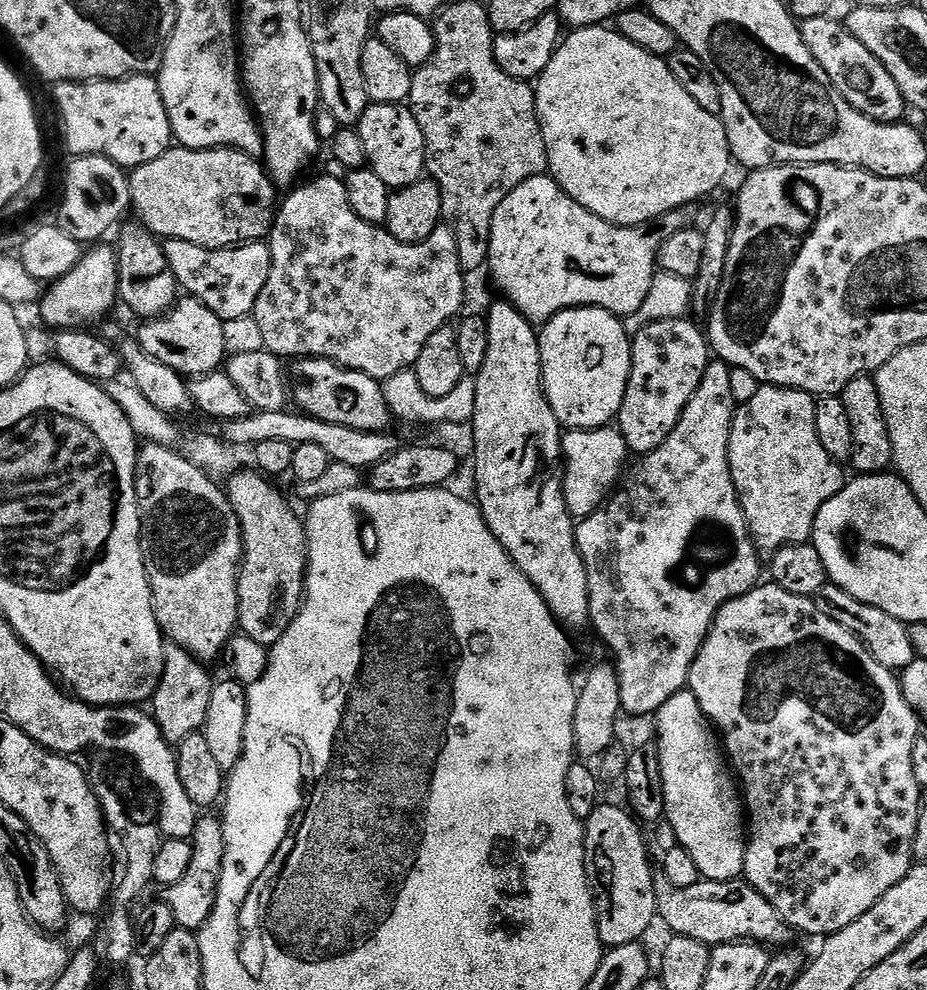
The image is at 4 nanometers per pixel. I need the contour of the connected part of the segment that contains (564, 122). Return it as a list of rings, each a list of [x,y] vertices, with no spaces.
[[[608,26],[598,28],[578,28],[569,31],[561,39],[560,47],[556,49],[554,58],[550,58],[550,66],[540,75],[539,80],[535,81],[536,89],[536,113],[540,119],[540,129],[542,138],[546,142],[546,154],[548,155],[548,172],[553,180],[558,182],[558,186],[578,206],[598,214],[611,224],[620,224],[624,228],[635,228],[638,224],[648,224],[652,220],[657,220],[662,214],[667,212],[679,212],[687,209],[687,204],[692,204],[695,200],[700,200],[703,196],[708,196],[724,179],[728,176],[728,164],[733,163],[732,151],[728,149],[728,139],[724,122],[719,116],[710,114],[686,94],[686,89],[678,83],[678,78],[670,74],[670,66],[667,59],[662,56],[655,56],[642,46],[634,46],[622,35]]]

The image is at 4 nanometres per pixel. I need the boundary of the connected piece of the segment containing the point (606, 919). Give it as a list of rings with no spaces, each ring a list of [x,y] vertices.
[[[601,802],[597,804],[594,814],[583,821],[584,826],[584,861],[588,871],[588,885],[592,888],[592,896],[596,900],[596,921],[598,934],[605,949],[626,946],[643,941],[648,927],[657,923],[656,911],[656,877],[652,860],[648,857],[648,844],[640,833],[641,825],[627,807],[619,808],[616,804]]]

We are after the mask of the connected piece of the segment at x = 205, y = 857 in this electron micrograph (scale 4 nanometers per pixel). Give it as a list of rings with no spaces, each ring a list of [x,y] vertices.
[[[212,816],[197,819],[196,829],[192,835],[192,857],[190,870],[186,870],[186,878],[177,884],[169,884],[163,889],[163,903],[174,910],[177,925],[189,930],[199,930],[216,905],[216,894],[220,891],[220,875],[224,869],[224,825]]]

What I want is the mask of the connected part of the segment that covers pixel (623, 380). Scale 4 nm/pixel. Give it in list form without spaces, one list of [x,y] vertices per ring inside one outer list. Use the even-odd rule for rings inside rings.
[[[571,308],[543,325],[539,337],[544,396],[565,429],[603,428],[619,417],[632,369],[630,332],[620,324],[621,317],[605,308]]]

